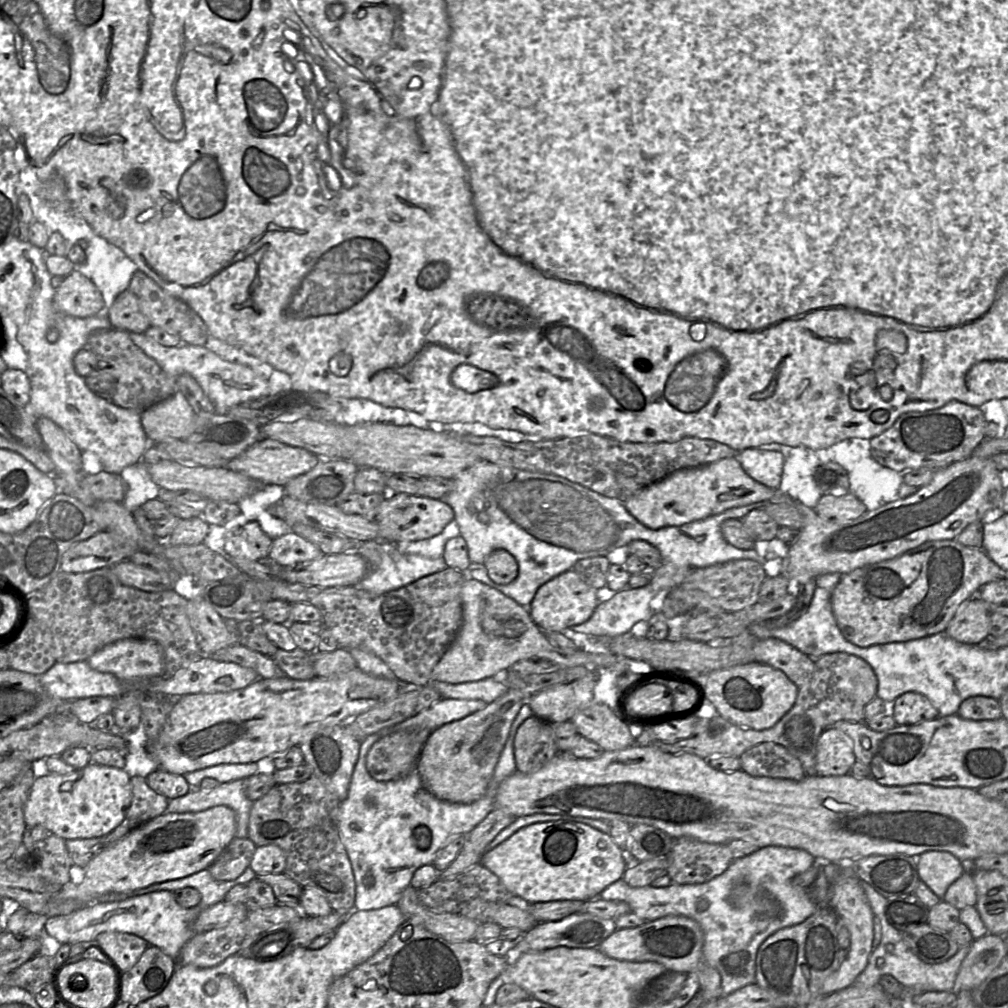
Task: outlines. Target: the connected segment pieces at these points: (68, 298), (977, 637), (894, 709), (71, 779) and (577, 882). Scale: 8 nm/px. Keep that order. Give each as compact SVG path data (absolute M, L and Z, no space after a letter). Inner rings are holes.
M77 270L55 290L54 304L62 313L78 318L102 314L105 306L100 290Z
M974 596L958 609L944 632L960 643L977 645L990 637L990 618L985 603Z
M906 692L897 697L890 704L890 713L898 725L915 725L939 716L928 697L917 692Z
M89 763L86 767L68 775L48 773L37 777L24 805L24 821L27 826L42 825L51 834L64 840L104 837L114 831L124 820L132 801L131 774L125 769ZM63 783L71 783L69 791L62 791Z
M550 821L535 823L520 829L496 848L487 850L483 854L480 864L495 874L512 895L516 895L526 900L528 903L534 904L538 902L549 902L556 900L587 901L590 899L600 898L598 896L604 889L606 889L606 887L623 878L626 871L625 857L626 853L613 842L612 838L608 834L604 834L587 824L580 822Z

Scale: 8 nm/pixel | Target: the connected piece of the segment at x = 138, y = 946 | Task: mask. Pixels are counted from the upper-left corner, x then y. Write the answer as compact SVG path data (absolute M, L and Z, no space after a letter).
M121 932L101 933L97 936L96 943L125 971L131 969L149 947L144 939Z

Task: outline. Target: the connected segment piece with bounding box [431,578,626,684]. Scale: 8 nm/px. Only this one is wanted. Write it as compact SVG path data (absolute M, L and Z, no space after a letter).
M474 578L465 580L461 595L462 625L452 644L433 668L431 680L449 684L479 681L501 676L516 662L529 658L545 658L563 669L575 666L606 669L626 658L612 652L597 654L581 649L563 649L554 645L534 622L528 608Z

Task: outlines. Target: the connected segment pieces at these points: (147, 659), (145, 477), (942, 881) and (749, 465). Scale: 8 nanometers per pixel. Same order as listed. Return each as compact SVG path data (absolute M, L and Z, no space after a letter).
M126 638L105 645L86 661L92 669L99 672L111 673L121 680L152 677L163 674L164 651L162 646L154 640Z
M143 460L124 468L120 476L126 486L121 503L129 512L132 513L149 500L157 499L160 487L151 479Z
M929 851L917 857L918 875L939 898L944 898L948 887L956 881L963 873L962 861L947 851Z
M748 448L737 452L736 458L744 471L757 482L779 490L784 456L779 451Z

